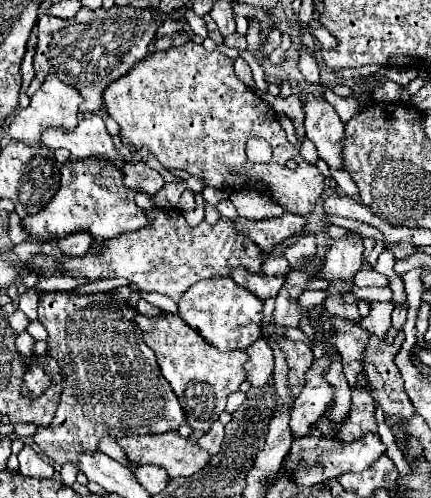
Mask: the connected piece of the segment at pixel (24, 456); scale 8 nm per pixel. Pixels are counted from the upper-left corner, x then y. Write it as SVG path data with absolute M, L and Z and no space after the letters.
M24 445L24 449L18 453L18 461L20 461L20 473L26 477L50 479L54 475L52 465L46 463L30 445Z

